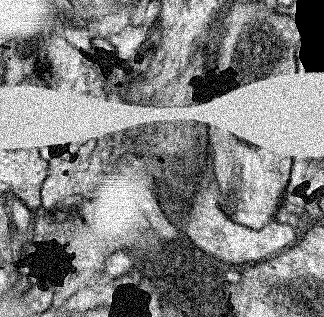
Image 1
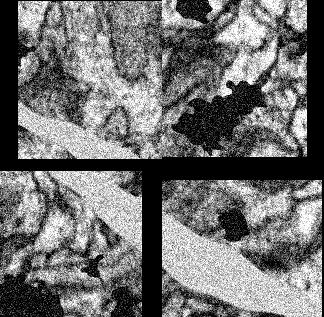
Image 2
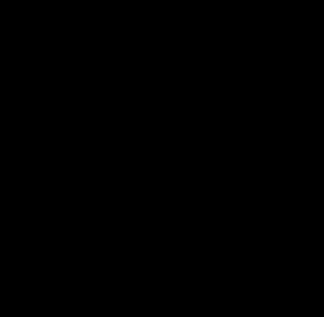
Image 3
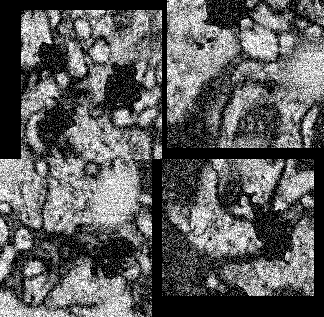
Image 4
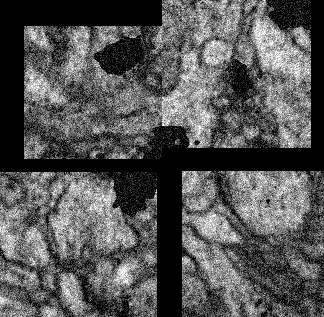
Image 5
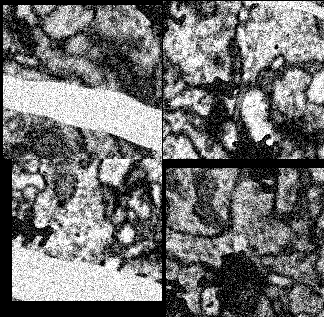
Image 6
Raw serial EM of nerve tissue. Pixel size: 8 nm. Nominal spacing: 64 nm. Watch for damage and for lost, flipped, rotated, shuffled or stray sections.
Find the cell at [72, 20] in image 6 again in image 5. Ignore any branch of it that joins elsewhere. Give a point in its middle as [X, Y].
[213, 227]

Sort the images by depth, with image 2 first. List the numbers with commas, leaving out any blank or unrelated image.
2, 5, 6, 4, 1

